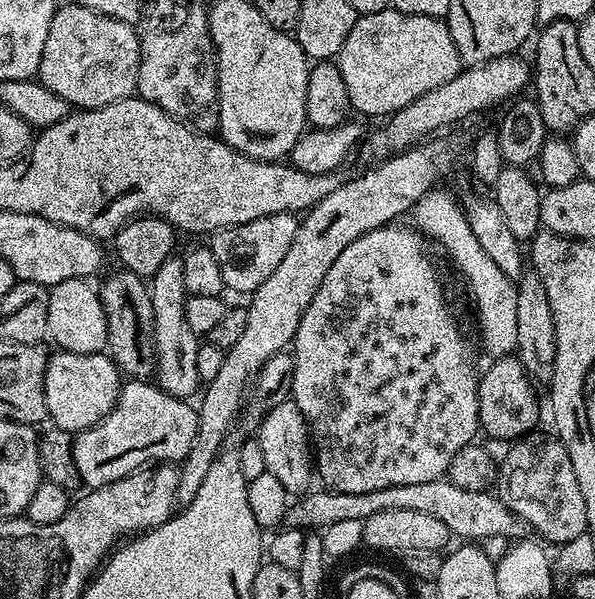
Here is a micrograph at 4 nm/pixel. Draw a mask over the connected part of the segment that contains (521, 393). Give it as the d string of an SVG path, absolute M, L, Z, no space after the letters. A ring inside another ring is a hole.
M516 355L497 357L491 362L488 370L479 374L478 419L480 429L496 441L511 443L528 436L537 428L540 421L540 401L536 398L533 378L524 370ZM534 385L534 386L532 386Z

